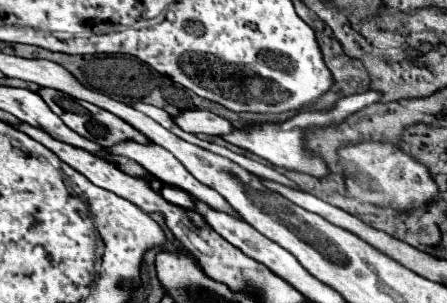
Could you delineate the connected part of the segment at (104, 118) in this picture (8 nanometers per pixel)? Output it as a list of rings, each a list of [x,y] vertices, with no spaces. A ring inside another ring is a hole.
[[[42,88],[40,96],[50,106],[50,110],[60,116],[60,120],[68,128],[76,130],[80,136],[84,136],[84,138],[88,138],[92,142],[98,142],[104,148],[110,148],[110,146],[114,146],[118,142],[126,142],[126,140],[132,140],[132,142],[138,142],[138,144],[152,144],[152,140],[148,140],[146,134],[140,134],[140,130],[136,130],[134,126],[128,126],[128,122],[124,122],[122,118],[118,118],[116,114],[112,114],[112,112],[108,112],[104,108],[98,108],[98,106],[94,106],[90,102],[84,102],[84,100],[70,98],[68,94],[52,90],[52,88]]]

